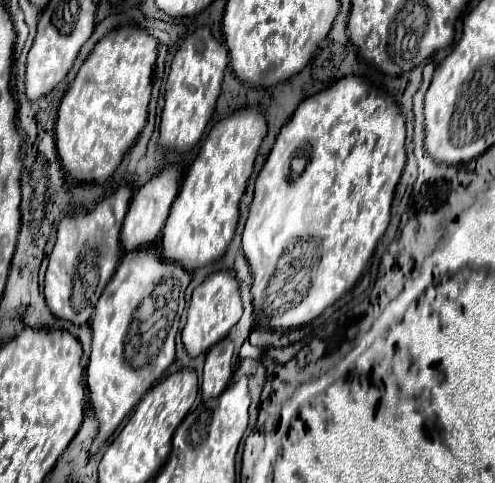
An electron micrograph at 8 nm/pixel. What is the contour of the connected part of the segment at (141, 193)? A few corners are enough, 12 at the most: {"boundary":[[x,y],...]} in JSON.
{"boundary":[[174,164],[132,198],[122,226],[126,252],[150,246],[180,190]]}

